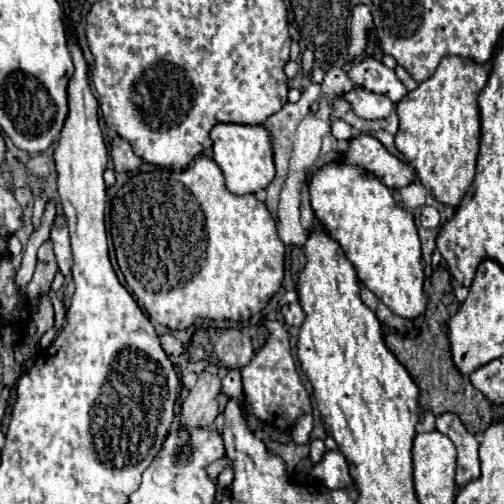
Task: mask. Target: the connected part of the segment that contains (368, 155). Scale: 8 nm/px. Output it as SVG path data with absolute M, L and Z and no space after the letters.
M359 134L357 138L349 140L349 150L343 158L349 164L359 164L373 172L391 190L409 186L415 180L411 166L389 154L383 144L369 134Z

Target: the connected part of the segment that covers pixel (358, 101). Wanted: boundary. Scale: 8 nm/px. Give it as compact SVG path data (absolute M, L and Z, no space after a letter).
M355 86L351 92L343 92L341 100L347 100L353 106L355 114L359 118L365 118L365 120L387 118L391 108L393 108L393 102L387 96L369 92L369 90L361 88L361 86Z

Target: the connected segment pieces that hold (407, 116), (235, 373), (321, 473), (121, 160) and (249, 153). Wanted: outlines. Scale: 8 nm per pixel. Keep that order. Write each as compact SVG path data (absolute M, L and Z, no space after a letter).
M445 56L435 70L435 74L421 82L417 90L409 92L401 104L397 104L399 114L399 132L395 136L397 150L407 158L407 162L415 168L417 178L425 188L433 194L433 198L447 206L459 206L463 194L467 192L469 184L475 176L475 158L479 152L479 106L477 96L485 88L489 80L487 70L473 62L471 58L461 56Z
M233 368L229 374L223 378L223 392L229 398L237 398L239 402L243 400L243 386L241 386L241 370Z
M327 450L323 458L313 466L311 474L317 480L321 480L327 488L351 488L353 486L347 460L339 450Z
M115 136L111 140L111 160L115 166L115 172L129 172L141 166L141 158L135 156L131 144L127 140L123 140L121 136Z
M215 124L211 130L213 158L225 174L227 190L233 194L255 194L265 190L275 176L271 132L263 124Z

